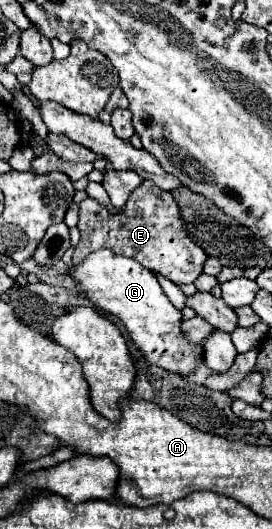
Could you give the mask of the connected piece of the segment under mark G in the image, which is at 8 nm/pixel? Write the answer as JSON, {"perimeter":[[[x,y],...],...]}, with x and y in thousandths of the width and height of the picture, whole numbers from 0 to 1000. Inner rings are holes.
{"perimeter":[[[357,473],[320,484],[268,510],[283,548],[320,556],[371,586],[423,594],[474,624],[482,643],[526,665],[548,688],[577,688],[651,707],[702,707],[746,688],[746,654],[695,650],[680,628],[665,628],[673,594],[607,560],[577,522],[518,503],[496,488],[415,480],[408,473]]]}

